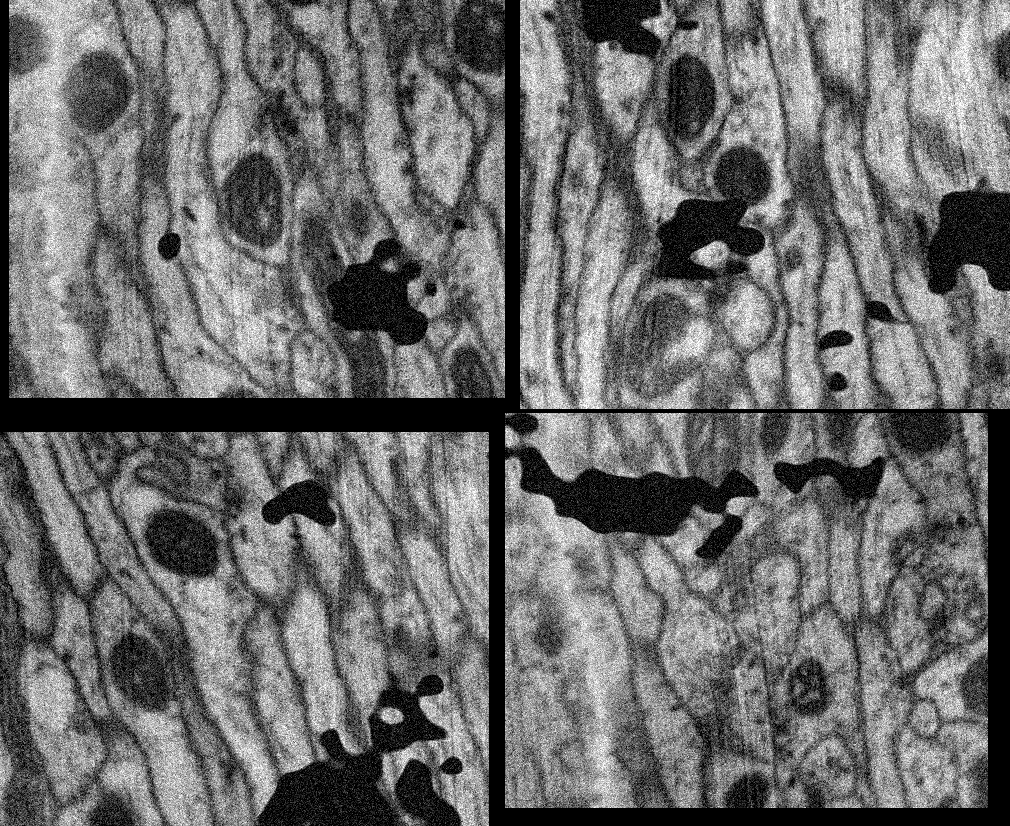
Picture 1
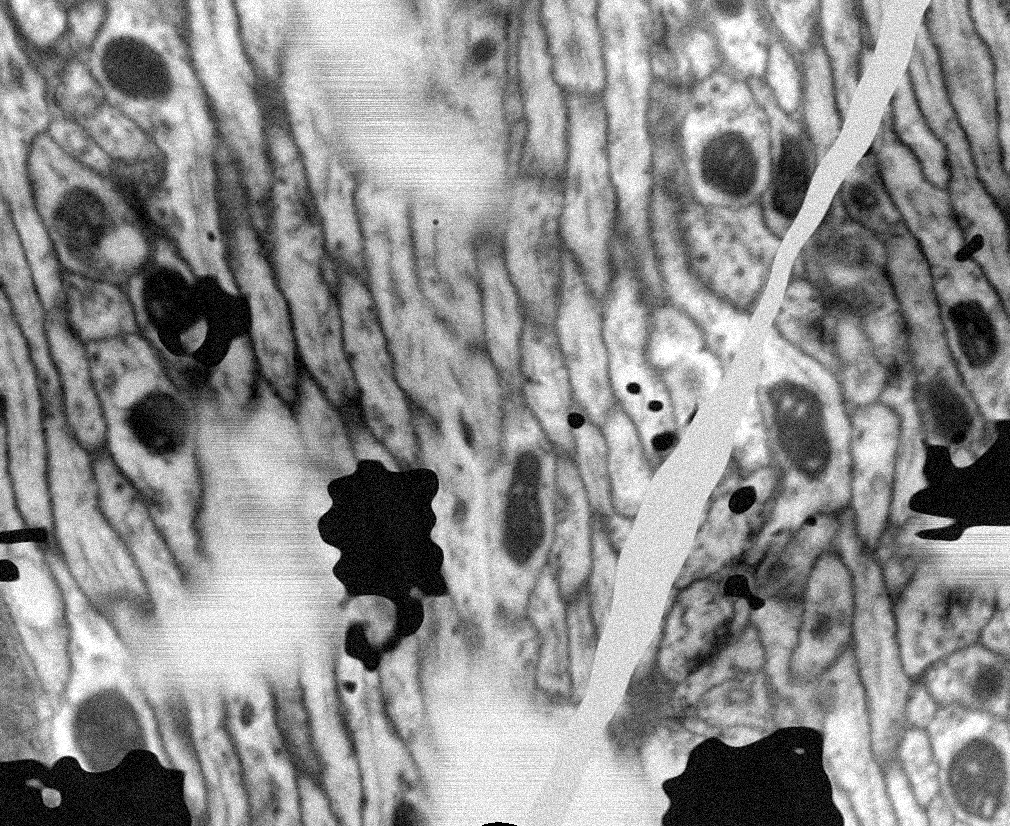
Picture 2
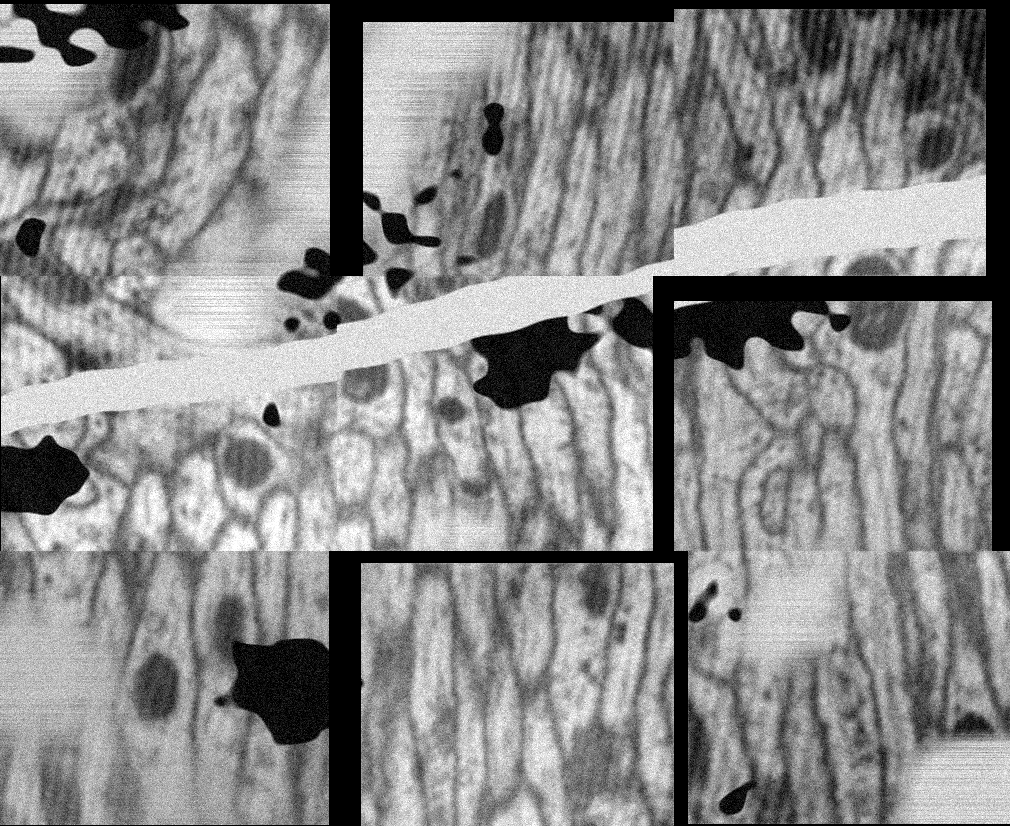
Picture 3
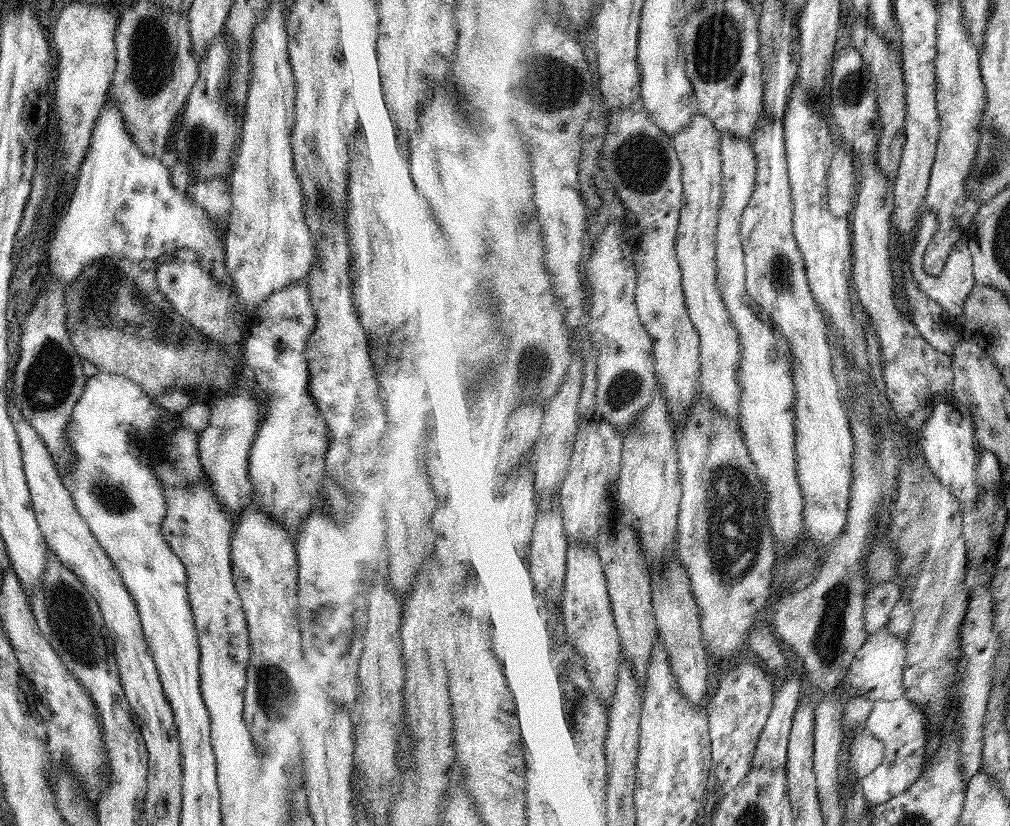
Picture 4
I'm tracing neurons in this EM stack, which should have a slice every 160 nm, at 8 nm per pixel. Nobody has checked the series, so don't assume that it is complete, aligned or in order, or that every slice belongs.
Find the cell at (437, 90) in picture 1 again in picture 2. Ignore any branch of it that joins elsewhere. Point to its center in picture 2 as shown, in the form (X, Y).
(914, 132)

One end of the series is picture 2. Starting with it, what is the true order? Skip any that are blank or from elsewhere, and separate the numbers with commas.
2, 1, 4, 3

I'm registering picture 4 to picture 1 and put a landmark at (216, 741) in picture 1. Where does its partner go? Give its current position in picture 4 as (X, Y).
(148, 705)

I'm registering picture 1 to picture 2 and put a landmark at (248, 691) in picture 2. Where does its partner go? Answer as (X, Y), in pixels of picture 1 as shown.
(257, 804)

